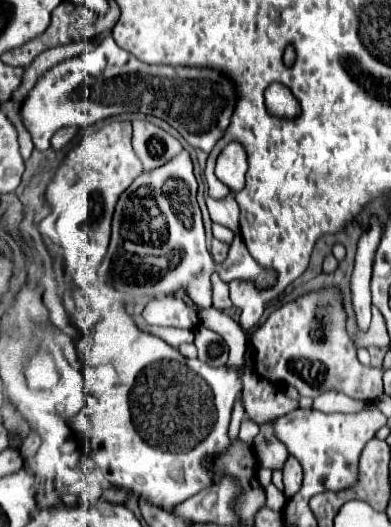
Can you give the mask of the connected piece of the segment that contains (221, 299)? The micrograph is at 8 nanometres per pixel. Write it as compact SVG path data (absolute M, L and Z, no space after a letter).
M212 274L211 283L213 288L212 305L216 309L228 309L232 307L232 301L229 296L229 286L223 282L218 274Z

